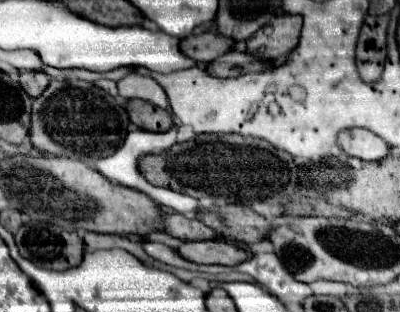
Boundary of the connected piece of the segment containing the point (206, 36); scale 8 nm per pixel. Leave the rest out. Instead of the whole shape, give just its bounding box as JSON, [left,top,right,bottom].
[180,33,234,63]

